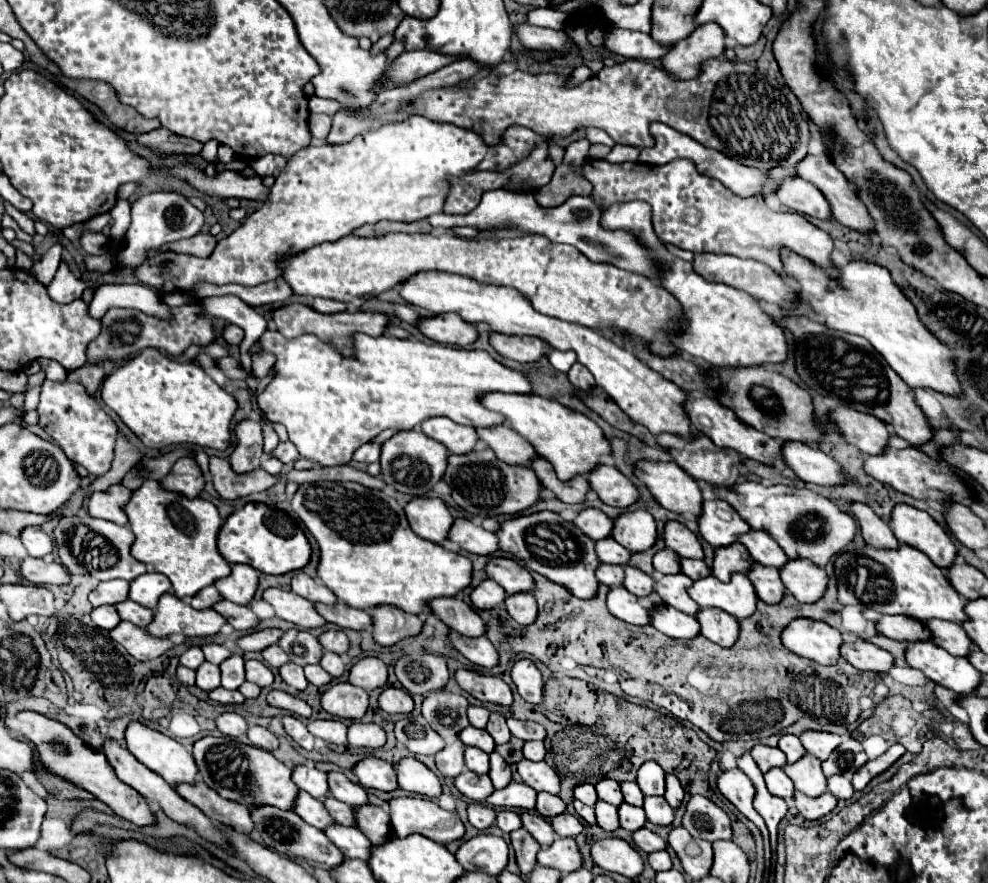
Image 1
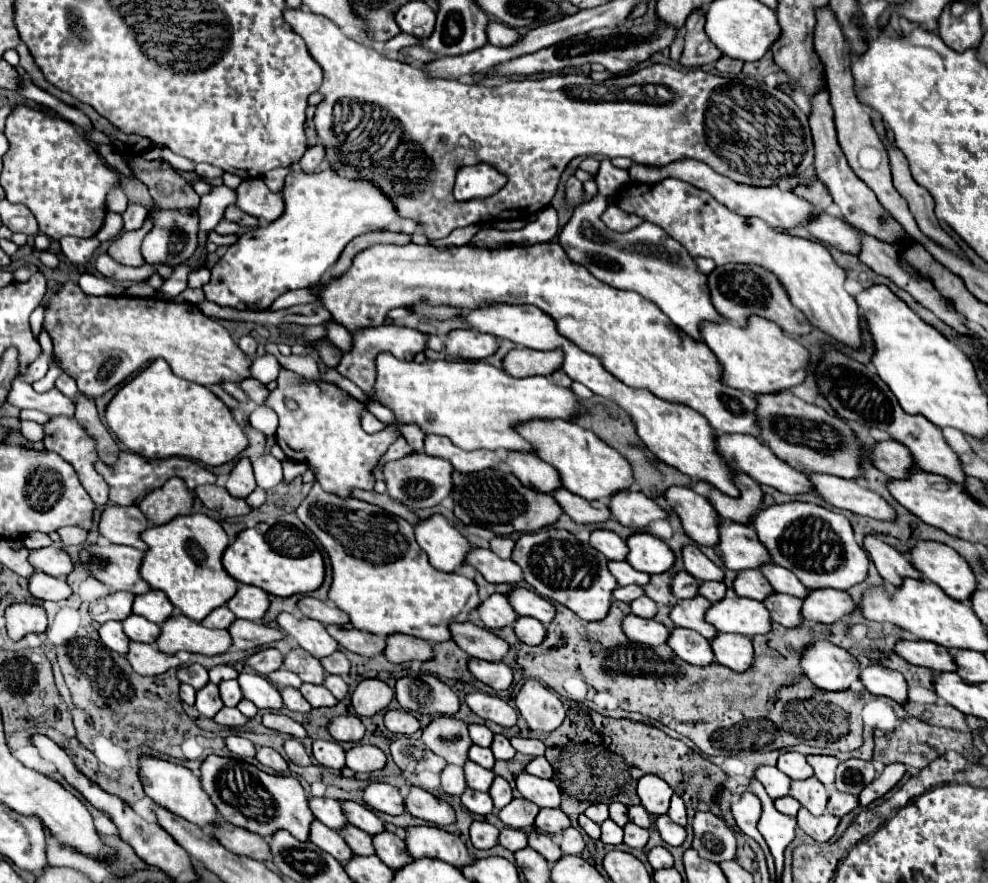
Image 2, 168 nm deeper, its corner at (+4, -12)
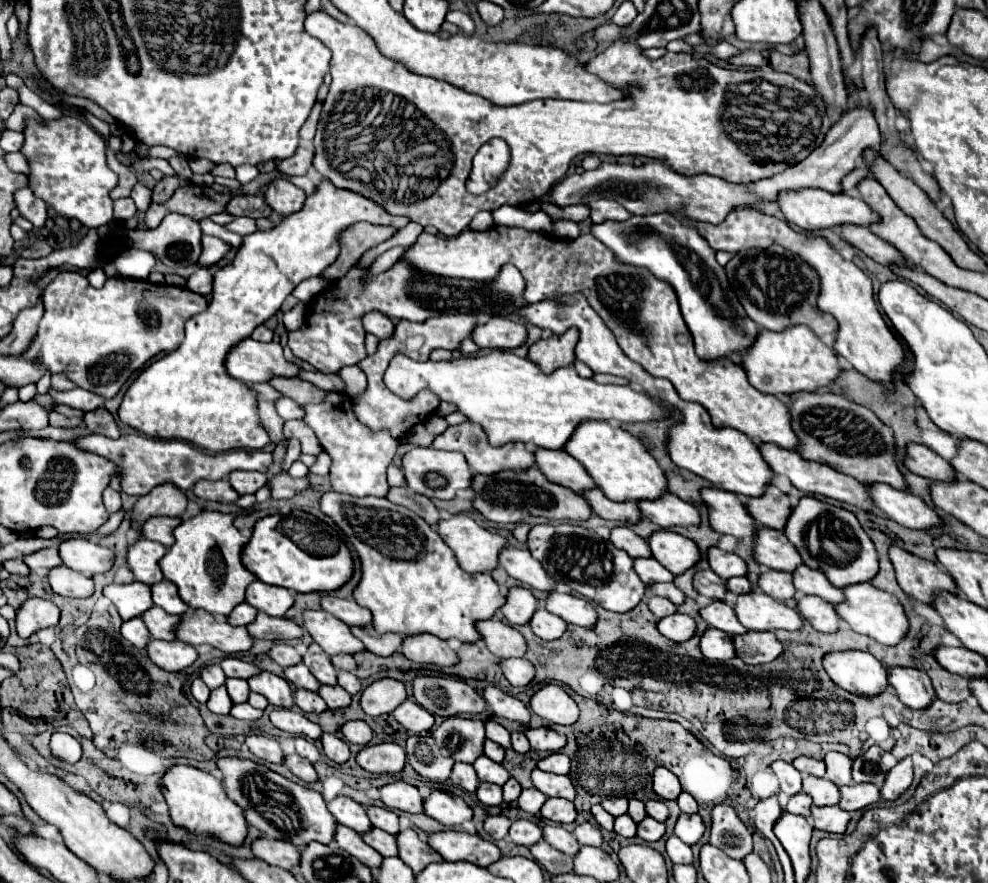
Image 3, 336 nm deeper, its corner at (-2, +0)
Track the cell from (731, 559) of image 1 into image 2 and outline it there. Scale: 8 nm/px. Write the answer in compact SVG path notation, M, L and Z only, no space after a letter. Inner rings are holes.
M759 570L739 572L739 576L733 582L733 590L739 596L753 598L757 602L765 602L771 594L775 594L775 590L771 590L771 584L767 582L767 578L763 578L763 574L759 574Z

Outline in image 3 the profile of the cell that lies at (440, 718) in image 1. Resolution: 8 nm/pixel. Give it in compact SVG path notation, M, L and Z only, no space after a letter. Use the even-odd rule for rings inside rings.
M451 716L441 722L441 726L433 732L433 738L443 756L471 764L483 754L485 726L481 720Z

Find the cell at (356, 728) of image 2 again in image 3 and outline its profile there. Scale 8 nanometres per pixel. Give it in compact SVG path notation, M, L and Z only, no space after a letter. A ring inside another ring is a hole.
M349 720L343 724L341 730L343 730L343 736L347 738L347 742L369 744L369 740L371 740L371 728L363 720Z

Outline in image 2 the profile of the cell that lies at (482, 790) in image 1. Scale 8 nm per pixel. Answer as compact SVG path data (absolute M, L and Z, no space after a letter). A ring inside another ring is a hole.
M467 788L461 796L461 802L463 806L473 812L473 814L481 814L481 816L487 816L491 810L493 810L493 800L487 792L477 792L477 790L471 790Z

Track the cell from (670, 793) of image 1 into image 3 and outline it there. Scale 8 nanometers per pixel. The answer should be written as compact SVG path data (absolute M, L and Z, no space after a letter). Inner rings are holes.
M681 792L681 794L679 794L677 804L679 804L681 812L685 812L685 814L695 814L695 812L697 812L697 802L695 802L695 798L693 798L691 794L687 794L687 792Z

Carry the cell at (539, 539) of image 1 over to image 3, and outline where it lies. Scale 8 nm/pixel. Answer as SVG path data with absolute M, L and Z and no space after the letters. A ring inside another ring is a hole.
M539 524L539 526L531 528L531 532L527 536L527 546L529 546L529 552L533 554L533 558L541 562L541 566L547 570L547 574L553 580L567 584L571 588L571 592L579 592L583 598L599 604L605 610L629 612L645 596L645 584L637 578L637 574L633 570L633 560L625 552L617 550L609 540L603 540L601 536L597 536L593 530L587 530L577 524L557 524L557 526Z

